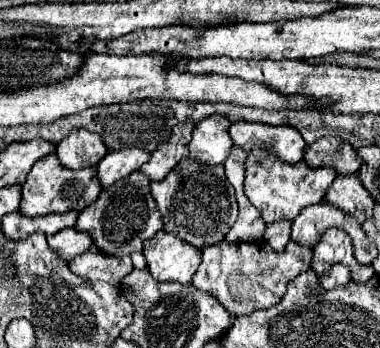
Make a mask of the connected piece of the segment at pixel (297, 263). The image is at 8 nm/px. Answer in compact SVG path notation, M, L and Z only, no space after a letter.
M221 241L217 245L209 245L201 249L201 265L193 275L193 285L199 291L215 295L215 299L231 315L235 317L249 315L257 309L267 309L277 305L285 295L289 281L293 281L299 273L311 269L311 259L313 259L313 251L293 241L289 241L281 253L273 251L263 241L237 243L237 245L229 245L227 241Z

